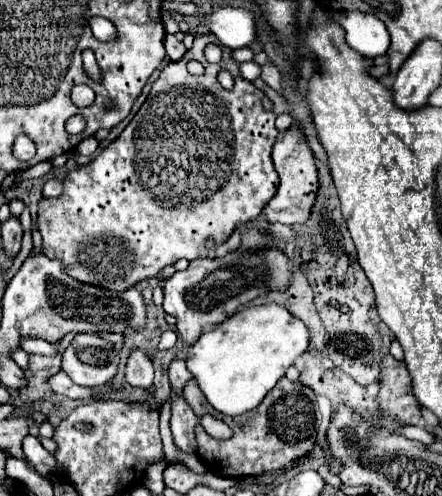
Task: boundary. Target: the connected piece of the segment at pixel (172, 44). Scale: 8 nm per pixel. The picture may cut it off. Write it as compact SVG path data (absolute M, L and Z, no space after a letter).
M166 35L166 55L168 55L168 59L180 61L184 53L186 53L186 47L174 35Z

